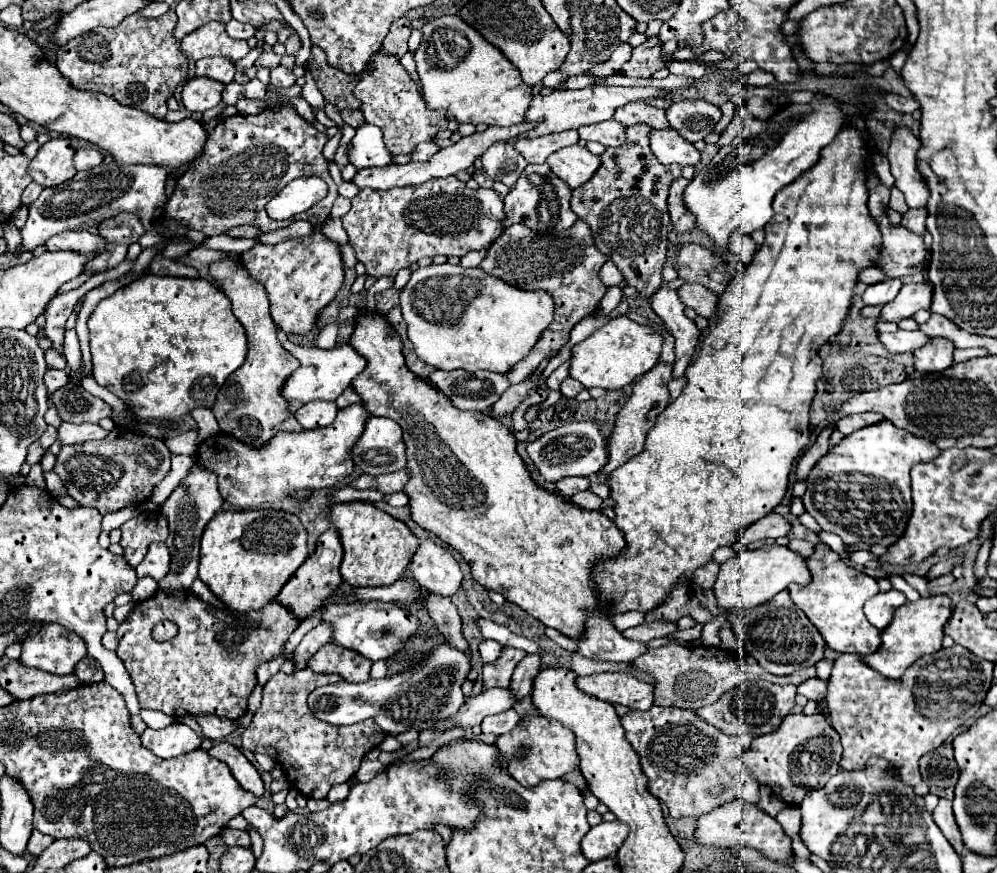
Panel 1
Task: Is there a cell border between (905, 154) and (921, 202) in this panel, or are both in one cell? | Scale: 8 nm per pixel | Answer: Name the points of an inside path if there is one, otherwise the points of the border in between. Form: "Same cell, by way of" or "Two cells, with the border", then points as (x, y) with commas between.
Same cell, by way of (905, 181)

